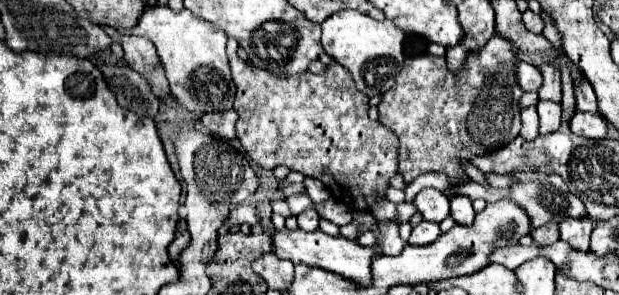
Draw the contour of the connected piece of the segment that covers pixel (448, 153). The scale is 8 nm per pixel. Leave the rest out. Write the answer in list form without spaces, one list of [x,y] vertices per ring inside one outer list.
[[[494,34],[484,48],[472,52],[466,58],[462,70],[458,70],[456,74],[450,72],[446,60],[438,56],[424,54],[416,58],[406,58],[404,68],[396,78],[396,84],[384,94],[378,106],[380,122],[390,128],[400,140],[398,172],[402,174],[406,184],[410,184],[416,176],[424,172],[444,172],[454,178],[454,186],[458,186],[462,184],[460,174],[464,174],[460,158],[494,152],[520,134],[520,96],[524,92],[514,78],[514,62],[518,62],[514,50],[516,48],[510,46],[510,42],[506,42],[500,34]]]

